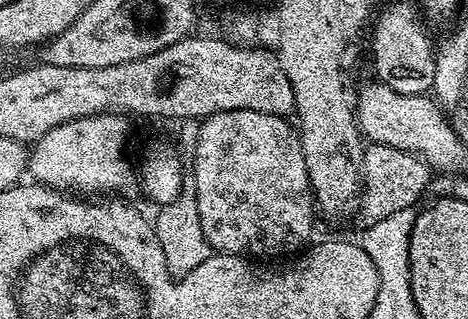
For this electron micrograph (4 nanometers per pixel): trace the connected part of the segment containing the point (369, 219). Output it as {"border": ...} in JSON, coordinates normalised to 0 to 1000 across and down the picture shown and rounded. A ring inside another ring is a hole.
{"border":[[[788,448],[778,467],[778,549],[765,618],[765,665],[780,705],[808,696],[831,680],[850,658],[880,652],[897,611],[912,605],[925,561],[925,530],[912,508],[868,470],[850,470],[842,458]]]}

